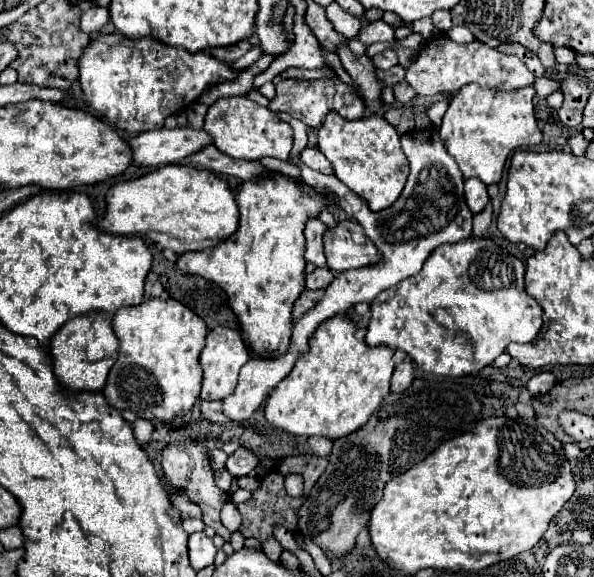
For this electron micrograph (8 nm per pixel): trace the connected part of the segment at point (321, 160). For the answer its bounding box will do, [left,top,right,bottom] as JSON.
[302,146,334,174]

